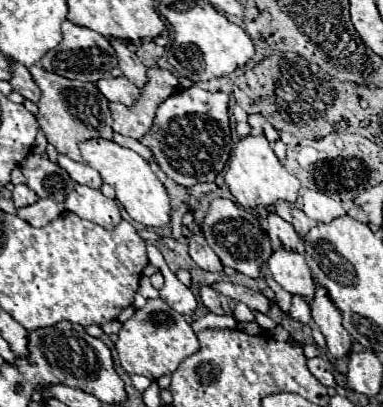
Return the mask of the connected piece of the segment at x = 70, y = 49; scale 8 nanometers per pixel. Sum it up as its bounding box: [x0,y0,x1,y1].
[40,20,118,82]

